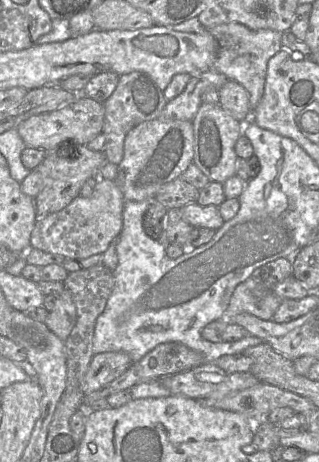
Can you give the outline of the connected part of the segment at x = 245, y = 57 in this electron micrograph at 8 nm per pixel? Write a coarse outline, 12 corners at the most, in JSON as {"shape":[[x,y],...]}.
{"shape":[[237,22],[207,30],[211,70],[240,83],[253,111],[282,32]]}

